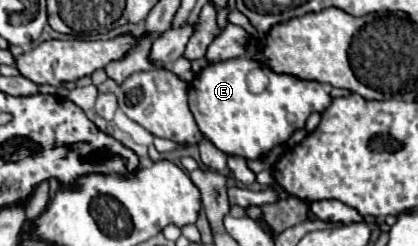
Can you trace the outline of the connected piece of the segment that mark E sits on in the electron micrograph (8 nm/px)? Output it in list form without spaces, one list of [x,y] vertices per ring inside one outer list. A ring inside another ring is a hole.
[[[238,57],[212,63],[202,69],[188,87],[190,111],[204,133],[222,153],[236,155],[246,161],[256,161],[268,155],[276,145],[282,145],[298,129],[304,129],[310,113],[324,113],[332,97],[318,81],[302,81],[290,75],[268,71],[268,87],[264,93],[250,93],[246,77],[258,63],[252,57]]]

